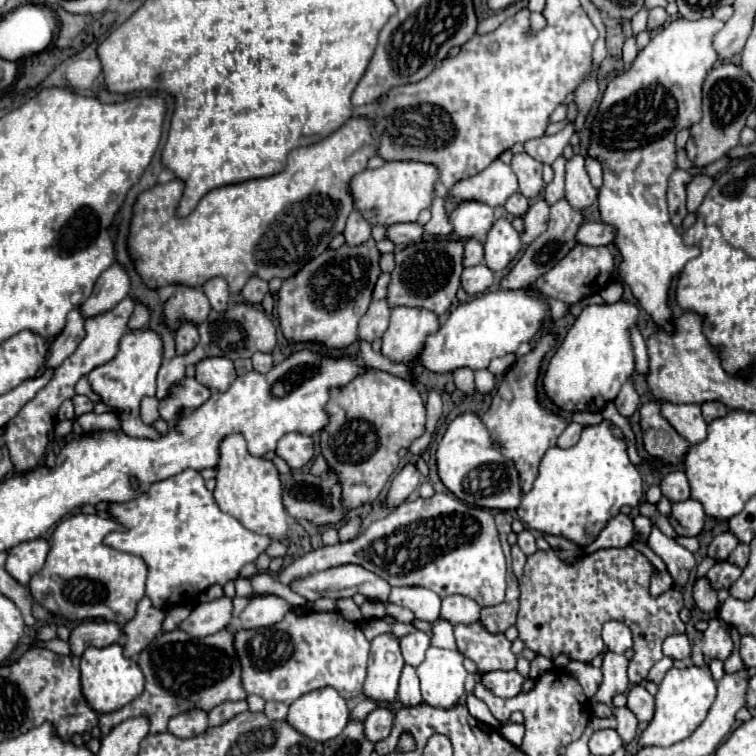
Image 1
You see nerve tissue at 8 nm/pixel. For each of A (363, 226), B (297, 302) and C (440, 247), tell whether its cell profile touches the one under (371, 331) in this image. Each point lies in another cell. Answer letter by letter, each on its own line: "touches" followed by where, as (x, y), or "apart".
A: apart
B: touches (361, 318)
C: touches (388, 303)

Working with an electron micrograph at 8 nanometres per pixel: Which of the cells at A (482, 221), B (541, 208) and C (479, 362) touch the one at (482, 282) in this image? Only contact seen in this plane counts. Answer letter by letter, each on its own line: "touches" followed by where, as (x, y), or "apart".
A: apart
B: apart
C: touches (480, 293)

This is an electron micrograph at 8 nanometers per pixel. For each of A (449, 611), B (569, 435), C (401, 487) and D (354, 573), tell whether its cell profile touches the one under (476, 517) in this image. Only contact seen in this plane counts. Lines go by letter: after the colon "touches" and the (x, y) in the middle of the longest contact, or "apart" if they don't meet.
A: touches (463, 595)
B: apart
C: touches (400, 503)
D: touches (340, 565)

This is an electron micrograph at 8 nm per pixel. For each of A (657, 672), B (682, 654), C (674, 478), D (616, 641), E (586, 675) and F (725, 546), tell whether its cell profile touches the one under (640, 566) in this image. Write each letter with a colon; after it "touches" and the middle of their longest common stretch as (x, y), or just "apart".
A: touches (651, 667)
B: touches (667, 638)
C: apart
D: touches (619, 621)
E: touches (581, 661)
F: apart

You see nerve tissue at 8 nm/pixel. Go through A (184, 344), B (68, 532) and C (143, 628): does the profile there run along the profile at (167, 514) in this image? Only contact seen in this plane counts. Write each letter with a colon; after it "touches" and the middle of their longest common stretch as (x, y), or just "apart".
A: apart
B: touches (126, 552)
C: touches (153, 603)

